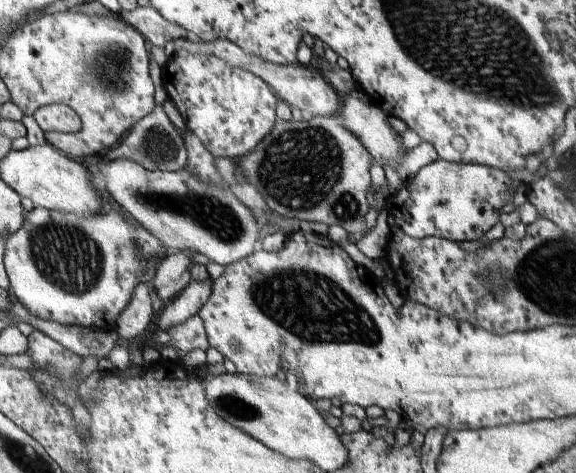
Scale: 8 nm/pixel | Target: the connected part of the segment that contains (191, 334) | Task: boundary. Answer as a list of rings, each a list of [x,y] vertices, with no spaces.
[[[191,316],[186,322],[175,325],[168,330],[172,338],[171,345],[177,350],[180,359],[194,348],[201,348],[206,352],[210,344],[203,320],[198,316]]]

